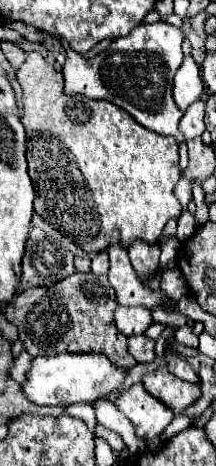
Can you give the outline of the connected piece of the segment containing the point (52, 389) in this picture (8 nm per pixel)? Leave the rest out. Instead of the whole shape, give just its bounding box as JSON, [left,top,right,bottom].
[22,353,128,405]

